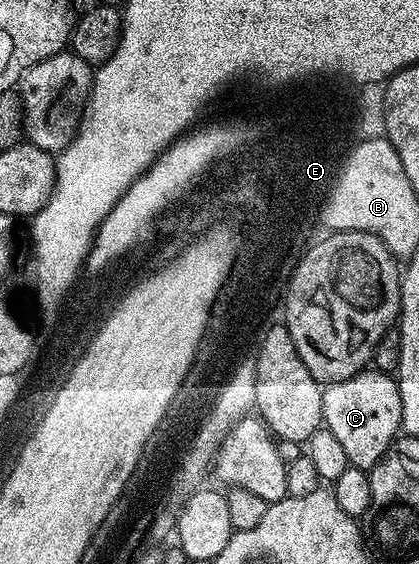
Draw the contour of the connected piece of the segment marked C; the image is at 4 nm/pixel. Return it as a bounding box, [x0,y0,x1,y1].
[321,368,403,472]

